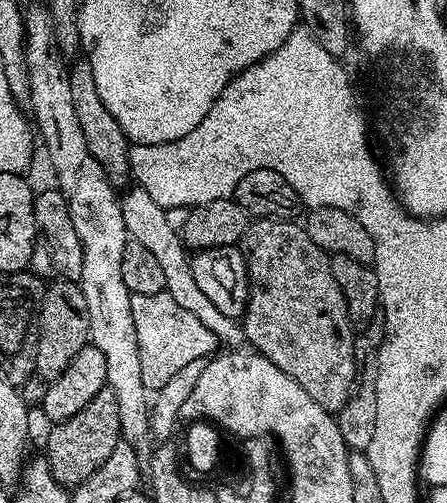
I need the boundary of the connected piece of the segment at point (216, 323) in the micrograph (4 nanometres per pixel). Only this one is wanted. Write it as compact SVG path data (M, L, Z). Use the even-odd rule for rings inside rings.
M139 185L130 187L119 196L122 221L126 221L129 240L138 245L143 245L159 262L162 274L166 276L164 289L171 299L178 301L178 305L182 305L182 309L186 309L186 313L194 313L194 317L198 317L198 321L202 321L202 325L206 325L206 329L210 329L212 336L219 342L221 339L222 342L228 343L224 345L229 348L239 348L245 342L243 326L237 320L223 315L210 302L210 297L206 297L206 293L202 293L202 289L198 289L198 281L194 281L189 252L184 246L181 232L175 231L166 222L166 209L162 205L158 205L158 201L152 200L150 193L146 193L146 189L142 189Z

